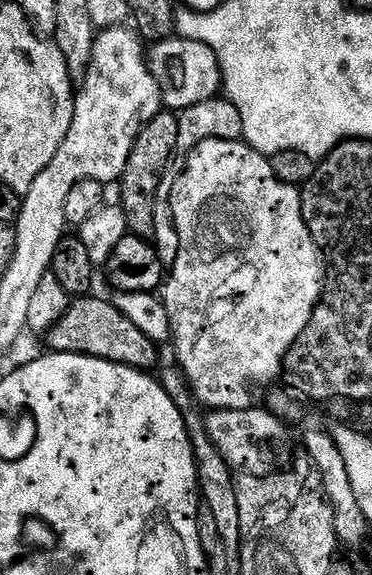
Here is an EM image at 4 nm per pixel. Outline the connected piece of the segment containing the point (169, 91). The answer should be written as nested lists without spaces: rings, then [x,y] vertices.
[[[173,36],[169,42],[160,42],[152,51],[147,51],[146,61],[152,75],[156,77],[157,84],[160,85],[160,97],[163,105],[169,111],[179,112],[190,108],[199,102],[205,102],[217,97],[222,90],[222,75],[220,73],[220,62],[216,59],[216,54],[204,42],[195,42],[189,38]]]

